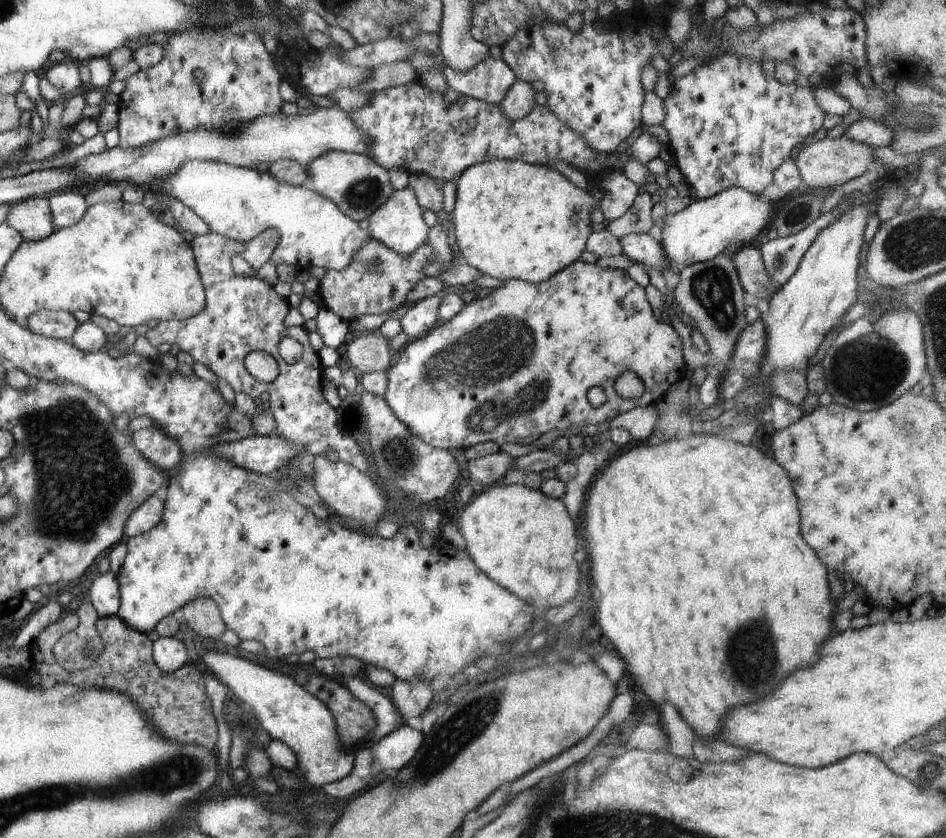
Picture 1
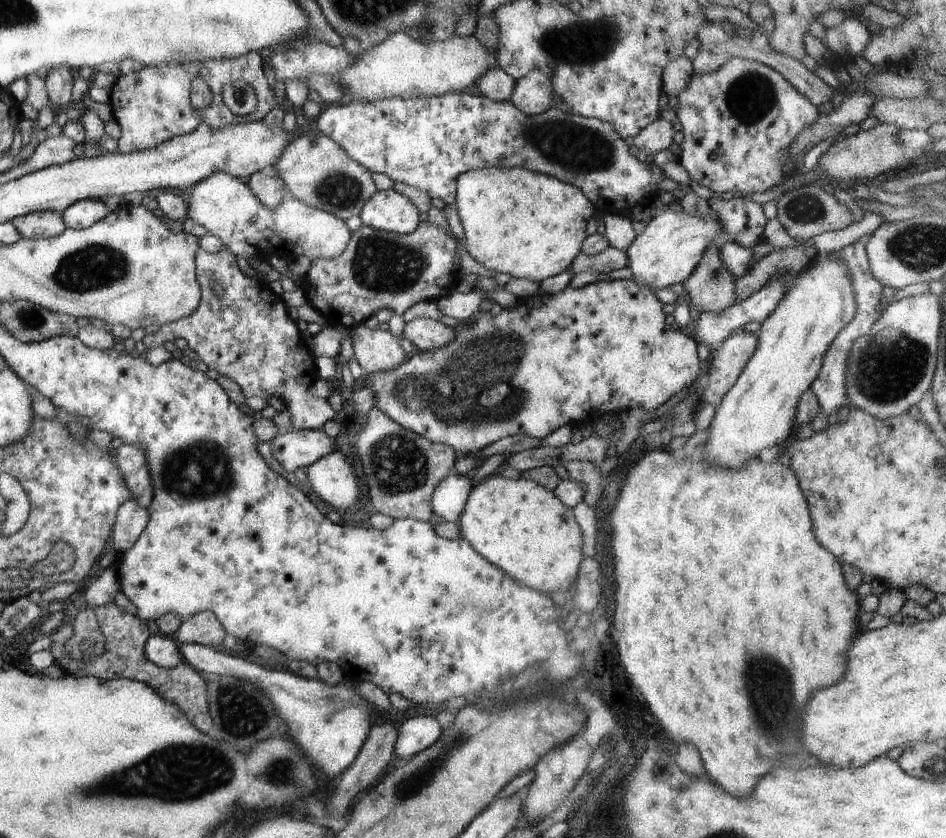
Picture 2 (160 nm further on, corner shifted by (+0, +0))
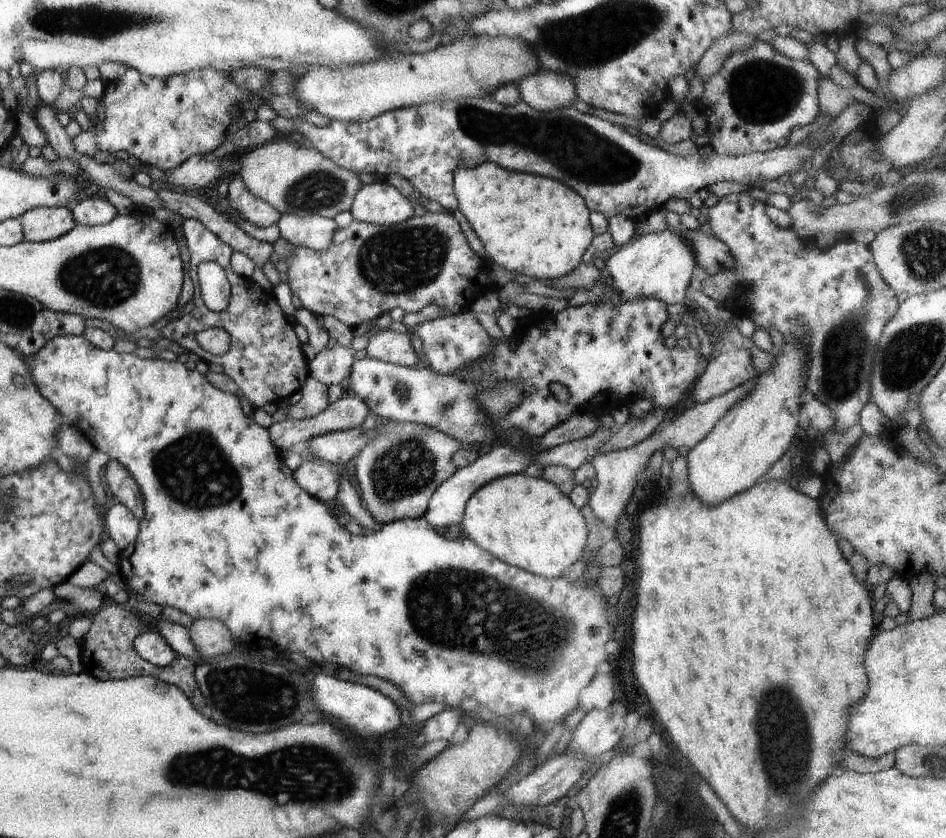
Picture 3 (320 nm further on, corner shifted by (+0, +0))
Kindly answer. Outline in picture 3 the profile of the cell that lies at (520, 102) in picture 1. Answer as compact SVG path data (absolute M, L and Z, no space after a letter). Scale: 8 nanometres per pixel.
M540 70L517 84L521 99L537 111L568 108L578 99L577 86L565 72Z

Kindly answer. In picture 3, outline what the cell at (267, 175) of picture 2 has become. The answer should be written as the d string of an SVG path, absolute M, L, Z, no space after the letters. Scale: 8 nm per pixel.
M238 178L229 181L227 198L229 204L242 219L258 228L272 226L282 216L273 206L265 203L256 195L251 195Z

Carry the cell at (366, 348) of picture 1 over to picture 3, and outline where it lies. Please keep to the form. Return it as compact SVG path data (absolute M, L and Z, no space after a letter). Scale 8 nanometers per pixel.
M386 330L370 336L365 350L368 357L401 367L414 368L422 362L412 347L411 336L400 331Z

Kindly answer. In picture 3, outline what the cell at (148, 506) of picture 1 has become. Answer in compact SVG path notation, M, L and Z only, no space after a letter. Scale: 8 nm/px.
M114 503L102 516L104 532L123 553L133 547L139 531L139 520L123 505Z

